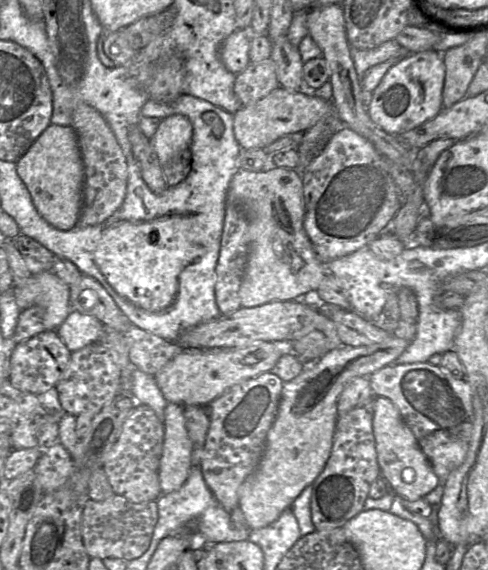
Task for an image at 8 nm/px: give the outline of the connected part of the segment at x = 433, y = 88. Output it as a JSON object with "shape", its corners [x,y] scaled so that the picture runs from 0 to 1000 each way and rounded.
{"shape":[[[842,93],[801,118],[764,160],[754,189],[760,211],[791,232],[818,237],[893,205],[908,193],[912,111],[906,93]]]}

